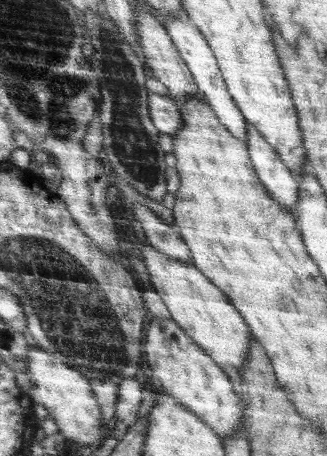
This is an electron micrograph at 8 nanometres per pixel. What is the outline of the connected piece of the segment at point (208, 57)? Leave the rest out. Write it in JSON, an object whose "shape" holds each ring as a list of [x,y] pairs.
{"shape":[[[186,16],[182,17],[163,17],[164,25],[167,26],[167,32],[171,35],[172,41],[176,44],[176,48],[180,52],[180,56],[184,58],[188,68],[192,72],[192,77],[196,84],[204,94],[204,100],[207,105],[216,113],[219,120],[241,141],[248,140],[248,120],[241,113],[240,107],[236,105],[232,94],[228,92],[227,82],[224,80],[223,74],[220,72],[219,62],[216,60],[212,48],[208,45],[208,40],[193,25]]]}

